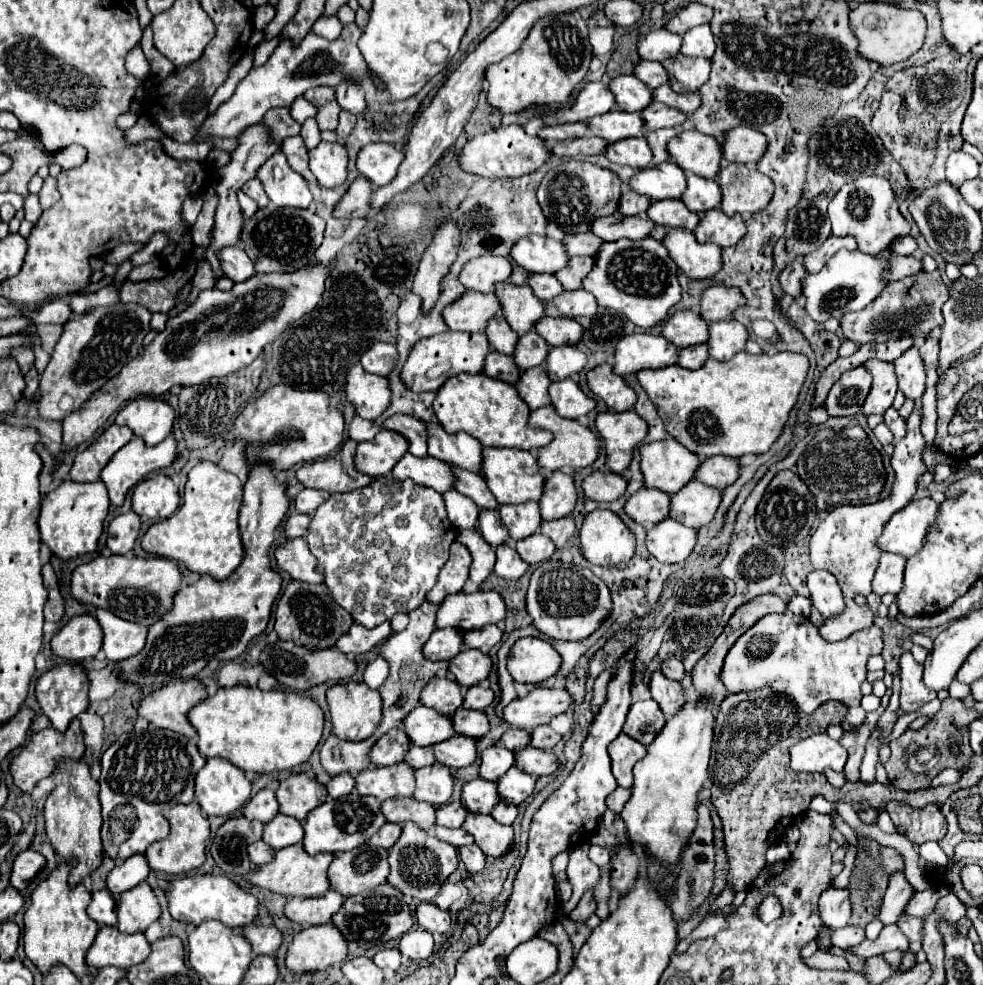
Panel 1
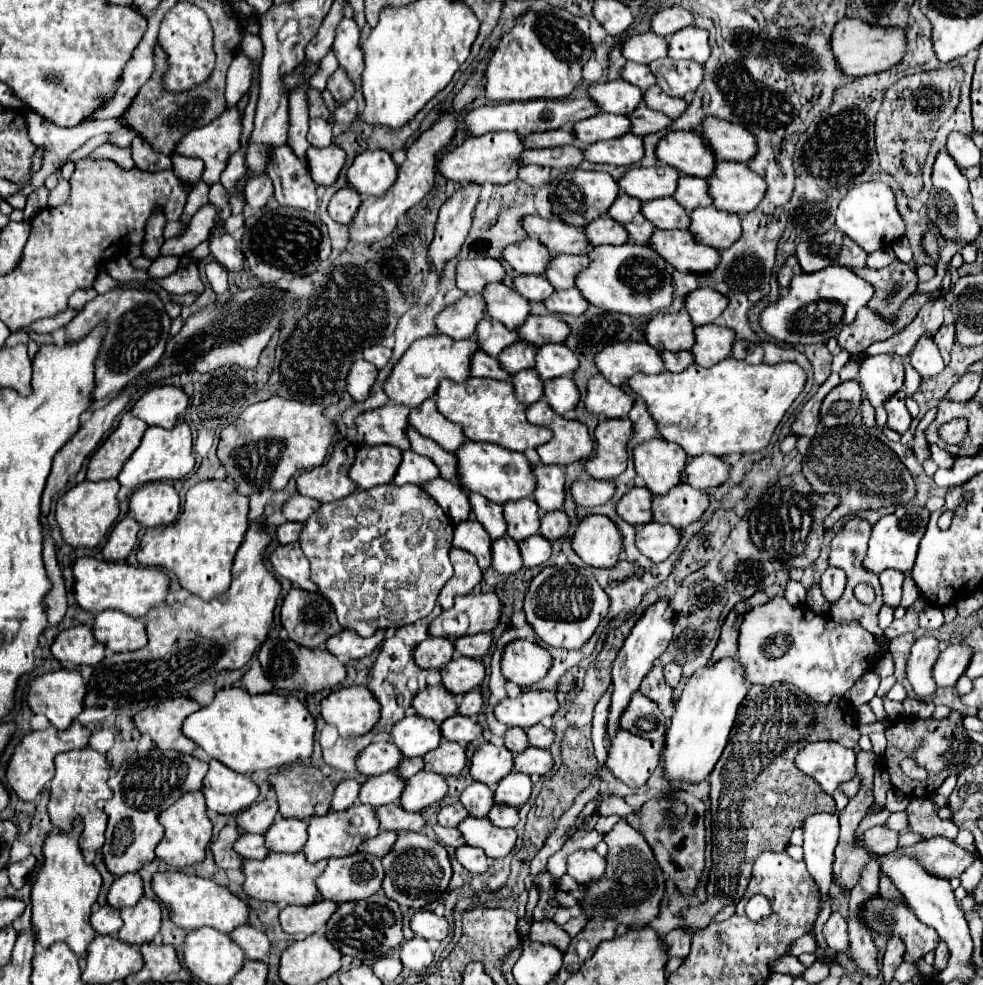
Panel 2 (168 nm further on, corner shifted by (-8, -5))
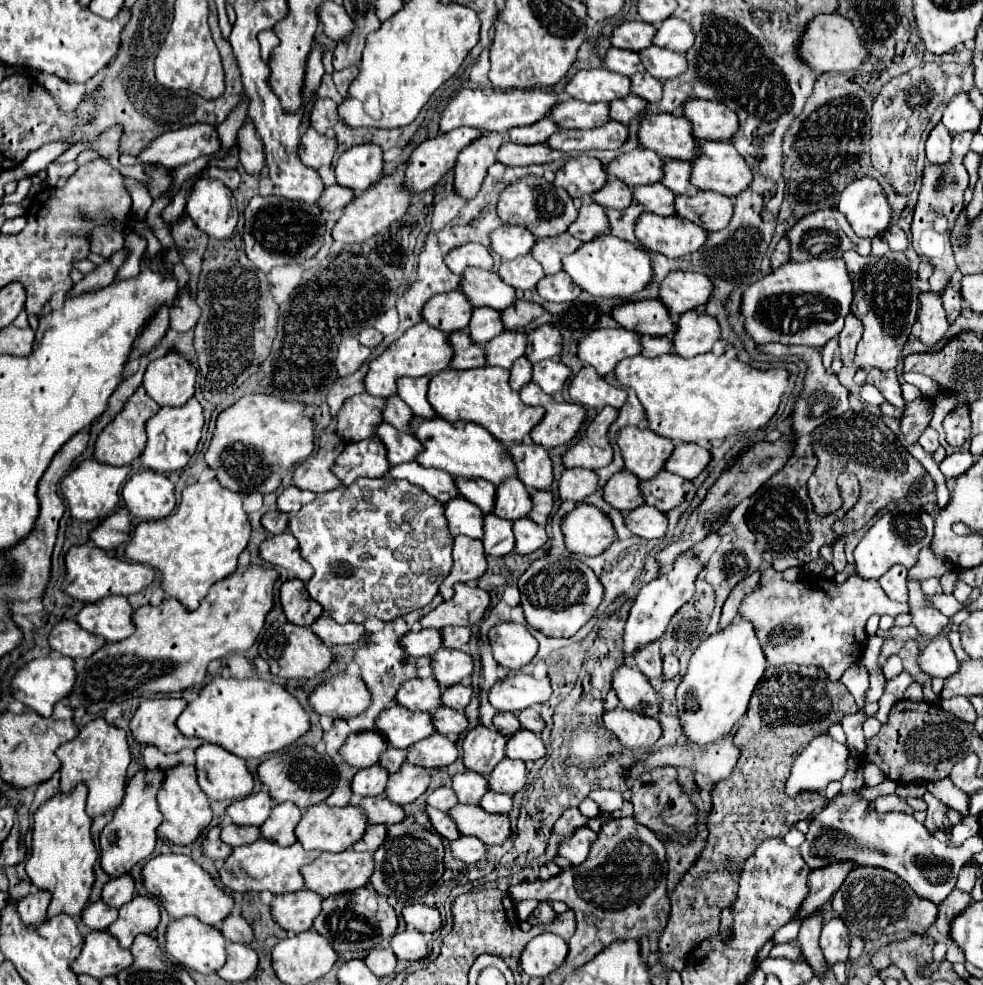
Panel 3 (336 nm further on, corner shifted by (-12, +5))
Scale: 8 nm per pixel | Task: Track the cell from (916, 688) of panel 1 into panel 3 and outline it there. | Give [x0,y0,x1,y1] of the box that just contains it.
[907,582,949,644]

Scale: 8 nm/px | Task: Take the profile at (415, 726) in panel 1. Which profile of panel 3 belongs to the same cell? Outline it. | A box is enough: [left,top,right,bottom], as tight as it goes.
[377,704,435,748]

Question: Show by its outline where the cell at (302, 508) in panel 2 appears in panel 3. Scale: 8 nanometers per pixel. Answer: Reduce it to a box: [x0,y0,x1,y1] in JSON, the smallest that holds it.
[277,486,317,514]

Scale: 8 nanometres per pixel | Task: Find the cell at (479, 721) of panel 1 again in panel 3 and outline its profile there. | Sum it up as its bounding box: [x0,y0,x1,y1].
[433,706,469,736]

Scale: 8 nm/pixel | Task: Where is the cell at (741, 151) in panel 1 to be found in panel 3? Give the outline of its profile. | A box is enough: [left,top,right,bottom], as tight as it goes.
[683,100,739,140]

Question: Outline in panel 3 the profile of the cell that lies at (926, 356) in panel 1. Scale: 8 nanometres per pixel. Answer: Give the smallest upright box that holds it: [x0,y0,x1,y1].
[941,284,963,324]

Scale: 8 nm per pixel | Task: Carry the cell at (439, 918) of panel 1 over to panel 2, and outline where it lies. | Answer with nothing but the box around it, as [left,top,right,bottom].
[409,910,449,942]

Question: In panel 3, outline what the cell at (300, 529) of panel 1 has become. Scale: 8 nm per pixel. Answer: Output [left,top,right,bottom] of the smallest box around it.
[261,510,289,534]

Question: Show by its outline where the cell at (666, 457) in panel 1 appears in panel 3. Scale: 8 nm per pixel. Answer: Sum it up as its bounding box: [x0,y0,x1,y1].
[617,426,675,480]

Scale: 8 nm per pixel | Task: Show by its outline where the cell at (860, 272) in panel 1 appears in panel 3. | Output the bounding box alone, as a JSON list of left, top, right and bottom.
[743,258,853,346]

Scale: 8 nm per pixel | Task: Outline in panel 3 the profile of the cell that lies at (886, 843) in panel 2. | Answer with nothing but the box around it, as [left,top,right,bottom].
[875,794,914,814]

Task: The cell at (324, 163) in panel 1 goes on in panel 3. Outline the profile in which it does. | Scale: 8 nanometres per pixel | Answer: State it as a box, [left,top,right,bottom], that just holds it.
[299,126,337,170]

